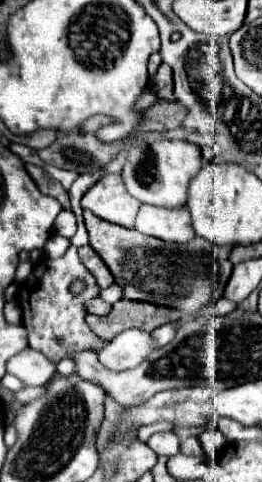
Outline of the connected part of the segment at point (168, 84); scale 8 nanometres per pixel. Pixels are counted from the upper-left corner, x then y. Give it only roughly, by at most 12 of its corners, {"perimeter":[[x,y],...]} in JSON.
{"perimeter":[[160,65],[152,77],[154,95],[174,101],[172,71]]}

